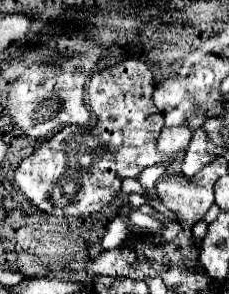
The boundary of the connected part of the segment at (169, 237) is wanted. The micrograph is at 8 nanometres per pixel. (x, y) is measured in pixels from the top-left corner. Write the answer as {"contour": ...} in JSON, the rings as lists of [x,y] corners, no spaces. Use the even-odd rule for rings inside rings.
{"contour":[[[157,211],[156,215],[154,216],[154,219],[159,221],[163,225],[161,234],[167,242],[174,240],[178,235],[178,232],[180,232],[181,230],[180,224],[171,221],[161,212]]]}

